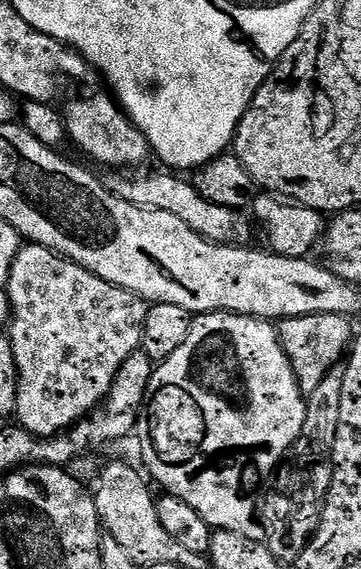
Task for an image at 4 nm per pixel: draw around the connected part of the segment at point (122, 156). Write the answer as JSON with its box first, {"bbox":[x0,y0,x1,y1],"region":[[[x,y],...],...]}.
{"bbox":[63,95,150,170],"region":[[[111,95],[80,96],[68,105],[63,105],[64,124],[68,127],[71,143],[76,143],[86,155],[112,170],[132,170],[135,164],[150,156],[148,140],[134,126],[134,122],[124,113]]]}

